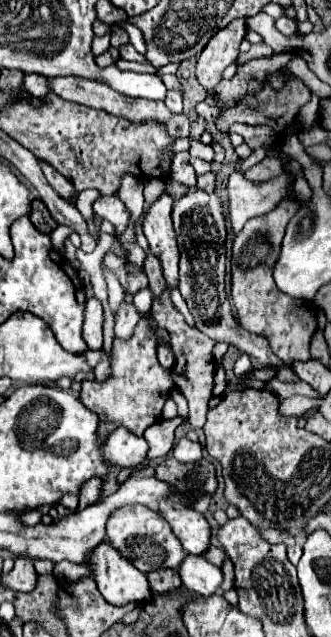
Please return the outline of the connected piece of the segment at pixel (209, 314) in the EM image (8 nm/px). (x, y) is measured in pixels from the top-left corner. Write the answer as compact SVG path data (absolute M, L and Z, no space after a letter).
M190 188L188 194L174 202L172 210L174 230L178 236L180 248L180 282L178 290L188 304L190 314L196 320L196 328L210 336L214 342L226 342L236 346L242 354L248 354L262 368L272 368L274 378L280 382L298 382L300 378L294 374L290 366L286 366L278 356L272 354L266 338L250 334L242 330L232 314L232 304L226 300L224 288L224 272L226 272L226 220L222 216L222 202L216 194L206 194L198 188Z

